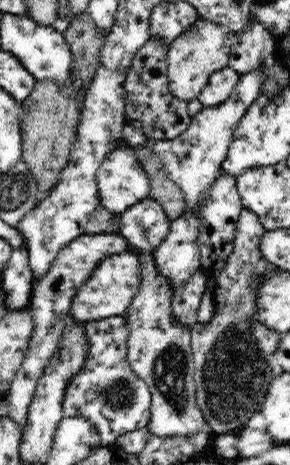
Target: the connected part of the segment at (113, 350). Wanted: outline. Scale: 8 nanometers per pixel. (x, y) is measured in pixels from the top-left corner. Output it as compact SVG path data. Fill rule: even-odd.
M124 316L85 321L83 328L90 347L83 369L71 377L65 389L63 417L84 417L99 432L103 445L109 445L123 434L147 428L151 421L151 392L129 364L128 325Z

